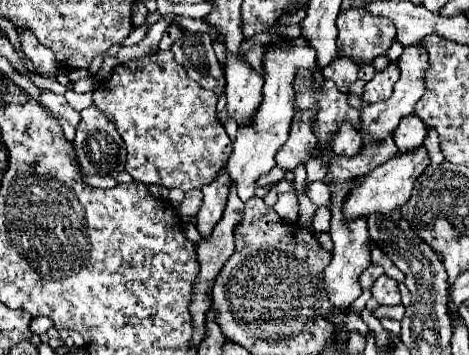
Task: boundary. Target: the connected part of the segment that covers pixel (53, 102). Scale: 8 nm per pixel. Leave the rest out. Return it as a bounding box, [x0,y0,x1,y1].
[40,90,80,126]

